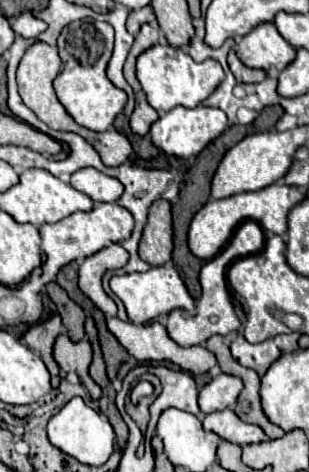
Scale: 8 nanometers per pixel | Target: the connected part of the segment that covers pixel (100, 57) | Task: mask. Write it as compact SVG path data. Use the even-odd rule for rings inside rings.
M77 20L61 32L57 44L59 56L63 60L63 70L55 78L55 92L59 102L65 106L65 110L77 124L93 132L109 130L115 116L123 112L127 102L127 94L113 86L105 74L113 50L113 28L107 22Z

